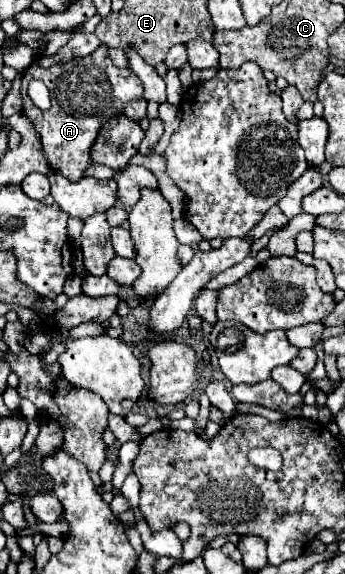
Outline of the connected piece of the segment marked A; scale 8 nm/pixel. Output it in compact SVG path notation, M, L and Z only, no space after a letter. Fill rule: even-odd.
M102 44L96 52L84 58L70 60L66 64L52 66L48 70L40 68L36 62L26 70L22 78L22 100L24 100L24 114L34 124L36 132L42 140L44 156L52 170L66 176L70 182L80 180L86 168L92 164L90 148L98 138L98 132L104 120L110 120L116 114L122 114L126 104L140 100L144 94L144 86L140 78L130 68L116 68L108 58L108 48ZM42 80L50 90L52 108L40 110L28 96L28 82Z

